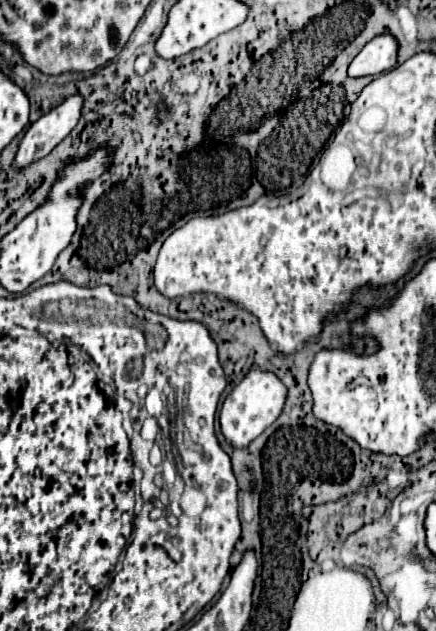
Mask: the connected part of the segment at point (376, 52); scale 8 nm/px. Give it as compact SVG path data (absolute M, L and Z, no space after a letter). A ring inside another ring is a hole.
M384 34L374 40L370 40L360 54L350 62L348 66L348 76L350 78L360 78L360 76L378 76L382 72L388 72L396 66L396 52L398 52L398 42Z

